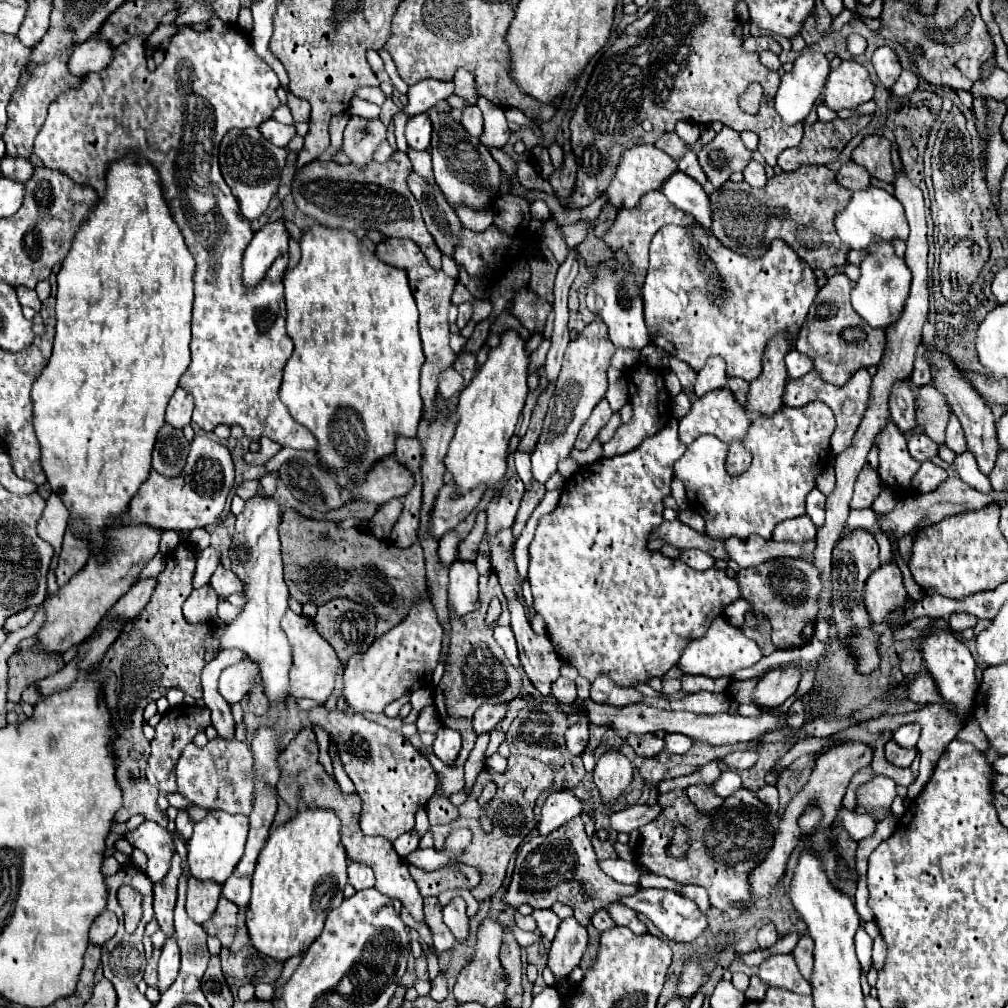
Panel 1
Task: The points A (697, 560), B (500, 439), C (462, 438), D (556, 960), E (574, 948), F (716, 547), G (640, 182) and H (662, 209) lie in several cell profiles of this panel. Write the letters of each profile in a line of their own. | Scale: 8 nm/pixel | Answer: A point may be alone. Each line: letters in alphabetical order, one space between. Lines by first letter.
A
B C
D E
F
G
H

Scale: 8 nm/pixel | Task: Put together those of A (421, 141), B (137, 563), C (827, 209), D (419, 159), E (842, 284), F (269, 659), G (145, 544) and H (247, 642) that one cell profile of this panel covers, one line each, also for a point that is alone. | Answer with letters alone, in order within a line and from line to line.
A
B G
C
D
E
F H

